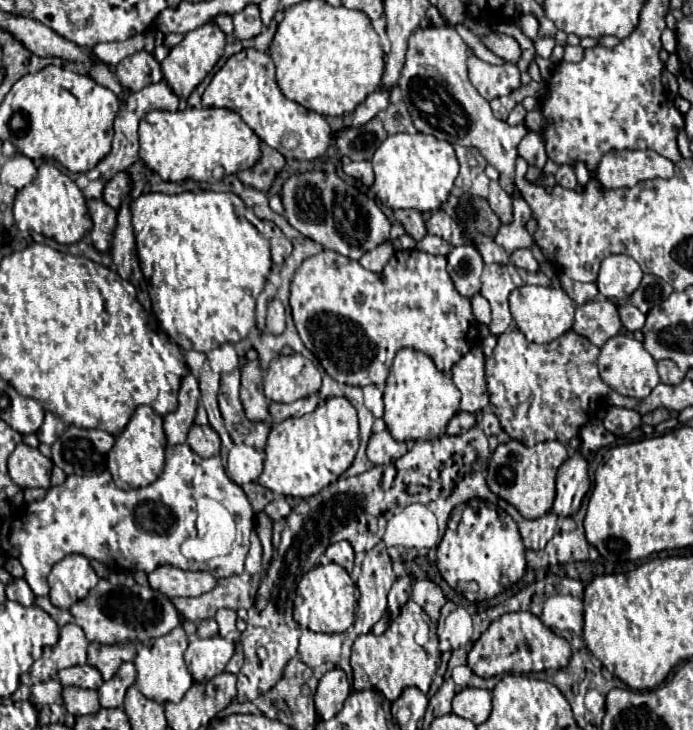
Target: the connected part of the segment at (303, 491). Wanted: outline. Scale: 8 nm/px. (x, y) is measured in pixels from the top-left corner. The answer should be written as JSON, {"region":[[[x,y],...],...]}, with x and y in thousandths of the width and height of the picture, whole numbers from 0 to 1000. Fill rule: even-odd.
{"region":[[[478,544],[460,552],[452,566],[394,582],[382,612],[382,642],[374,662],[394,675],[443,684],[498,648],[517,615],[515,563],[498,544]]]}

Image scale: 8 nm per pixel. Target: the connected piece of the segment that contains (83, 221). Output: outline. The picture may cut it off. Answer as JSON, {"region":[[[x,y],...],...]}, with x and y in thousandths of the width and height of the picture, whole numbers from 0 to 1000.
{"region":[[[62,223],[56,229],[56,240],[51,242],[48,251],[25,262],[19,278],[19,295],[30,316],[45,314],[94,336],[117,330],[123,319],[134,311],[117,259],[94,237],[88,237],[79,226],[71,223]]]}

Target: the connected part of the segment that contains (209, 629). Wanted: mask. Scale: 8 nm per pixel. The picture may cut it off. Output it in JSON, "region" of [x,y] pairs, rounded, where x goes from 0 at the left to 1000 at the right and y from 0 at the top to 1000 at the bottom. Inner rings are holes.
{"region":[[[296,848],[284,856],[284,870],[287,873],[304,873],[304,870],[313,870],[316,867],[316,859],[310,853],[310,848]]]}

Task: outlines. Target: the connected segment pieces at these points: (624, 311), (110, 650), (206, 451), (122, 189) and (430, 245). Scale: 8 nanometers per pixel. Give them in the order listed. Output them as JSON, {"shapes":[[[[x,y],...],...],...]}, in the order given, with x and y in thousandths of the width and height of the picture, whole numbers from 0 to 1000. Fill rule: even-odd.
{"shapes":[[[[896,415],[893,418],[893,432],[896,432],[896,440],[899,440],[902,451],[911,453],[911,456],[931,445],[931,432],[919,421],[913,421],[911,415]]],[[[128,881],[126,908],[149,925],[149,933],[157,933],[166,925],[166,919],[172,916],[172,911],[180,905],[189,905],[192,897],[195,897],[192,881],[183,881],[183,884]]],[[[278,582],[270,593],[270,610],[290,626],[307,626],[316,623],[319,601],[304,582]]],[[[175,234],[175,237],[169,237],[169,240],[152,253],[149,275],[152,275],[154,281],[160,281],[163,286],[172,286],[172,281],[183,273],[186,259],[189,259],[189,242],[186,242],[186,237]]],[[[613,322],[602,336],[599,336],[602,344],[613,344],[613,347],[622,347],[622,349],[645,349],[651,344],[651,336],[645,330],[639,330],[636,325],[628,325],[628,322]]]]}

